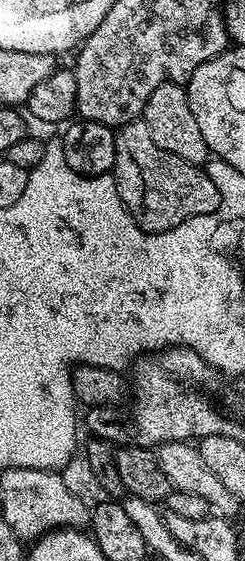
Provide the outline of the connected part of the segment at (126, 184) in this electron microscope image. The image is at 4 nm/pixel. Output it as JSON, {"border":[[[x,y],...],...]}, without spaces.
{"border":[[[144,118],[116,128],[115,165],[111,174],[134,221],[150,233],[169,231],[191,217],[215,213],[221,204],[212,174],[198,164],[183,161],[183,157],[175,157],[175,153],[167,153],[167,149],[159,149],[151,141],[151,129],[147,129]]]}

